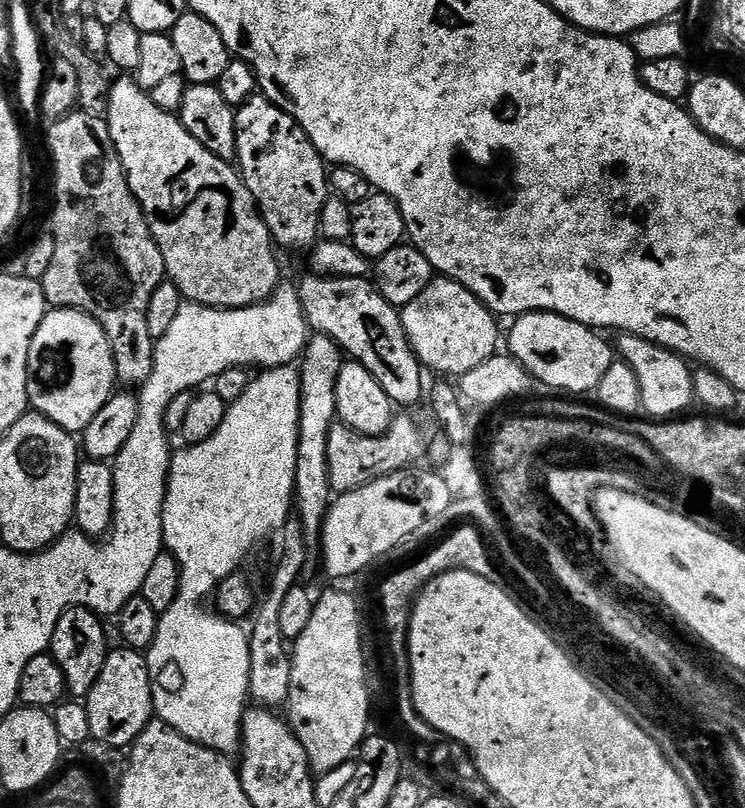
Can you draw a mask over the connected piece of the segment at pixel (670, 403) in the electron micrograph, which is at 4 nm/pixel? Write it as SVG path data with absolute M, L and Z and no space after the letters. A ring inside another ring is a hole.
M624 334L617 340L620 341L615 341L614 348L619 359L629 364L634 374L638 374L638 386L642 390L640 407L645 417L676 418L687 413L688 407L693 407L696 395L692 381L694 372L688 369L691 368L689 361L668 348L652 344L646 338Z

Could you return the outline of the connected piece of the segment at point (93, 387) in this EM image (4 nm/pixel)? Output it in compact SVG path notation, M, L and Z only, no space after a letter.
M75 308L49 311L30 342L29 405L67 432L80 434L94 422L94 414L106 406L117 384L114 354L100 323Z

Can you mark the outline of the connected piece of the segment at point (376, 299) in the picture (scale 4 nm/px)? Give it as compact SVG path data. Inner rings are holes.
M308 274L304 281L299 281L298 287L308 327L313 333L328 336L341 352L366 366L393 405L419 402L420 395L423 397L426 392L422 365L406 338L398 309L382 298L371 279Z

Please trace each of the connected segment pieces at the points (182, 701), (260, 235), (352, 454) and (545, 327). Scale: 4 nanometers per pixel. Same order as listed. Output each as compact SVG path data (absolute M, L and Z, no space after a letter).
M295 367L269 368L261 371L253 379L251 386L238 398L235 404L228 405L228 413L216 433L201 444L185 447L185 452L177 451L172 458L172 468L168 472L168 493L164 503L162 524L164 526L164 547L180 567L180 590L173 604L165 612L160 613L159 632L146 653L148 673L152 675L152 707L155 715L163 720L169 728L193 740L195 744L206 746L215 752L236 754L240 750L240 723L244 720L246 705L249 703L248 679L250 678L250 646L248 632L239 623L224 619L211 607L204 605L204 599L211 597L219 588L220 583L230 574L241 571L244 559L267 538L271 532L279 533L290 518L294 508L296 491L296 463L298 462L298 446L300 445L300 373Z
M120 79L124 80L111 85L106 101L110 138L120 155L130 190L136 195L150 234L162 254L167 279L176 283L185 301L205 304L208 308L249 308L251 304L261 304L281 283L280 264L276 261L272 233L260 217L256 200L239 171L229 161L210 154L182 126L179 115L157 106L135 79Z
M397 415L383 436L363 436L339 422L332 425L328 439L328 461L333 493L353 492L395 472L411 469L428 455L429 437L412 416Z
M527 312L525 316L511 321L512 329L507 329L507 351L528 371L533 381L545 384L545 389L561 388L561 393L595 393L598 382L606 375L606 370L614 363L614 348L603 340L595 328L588 328L582 322L574 322L553 312Z

